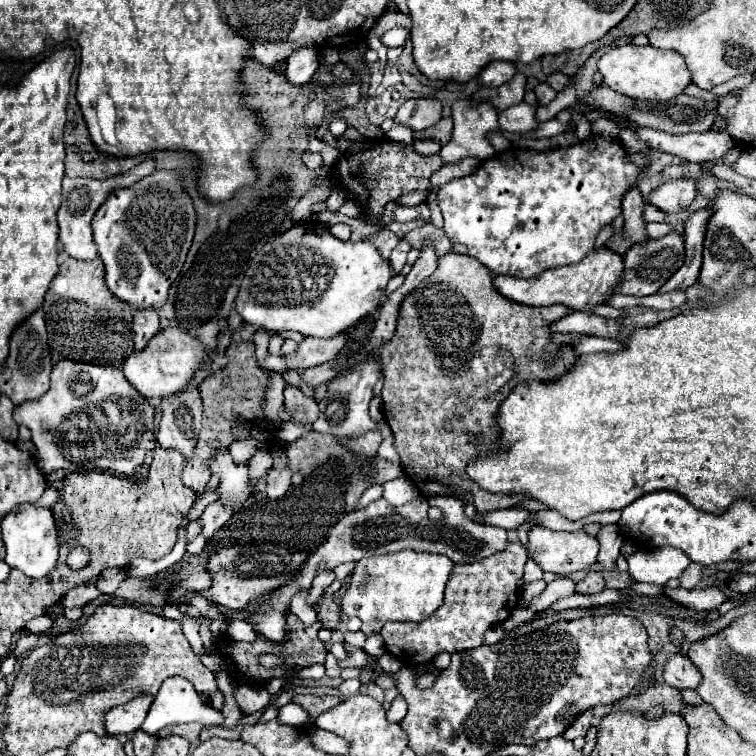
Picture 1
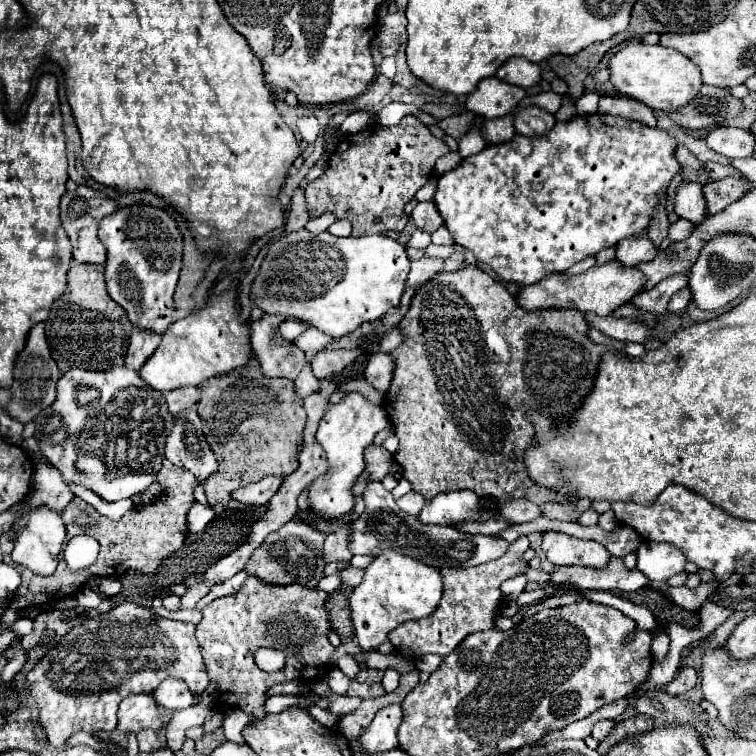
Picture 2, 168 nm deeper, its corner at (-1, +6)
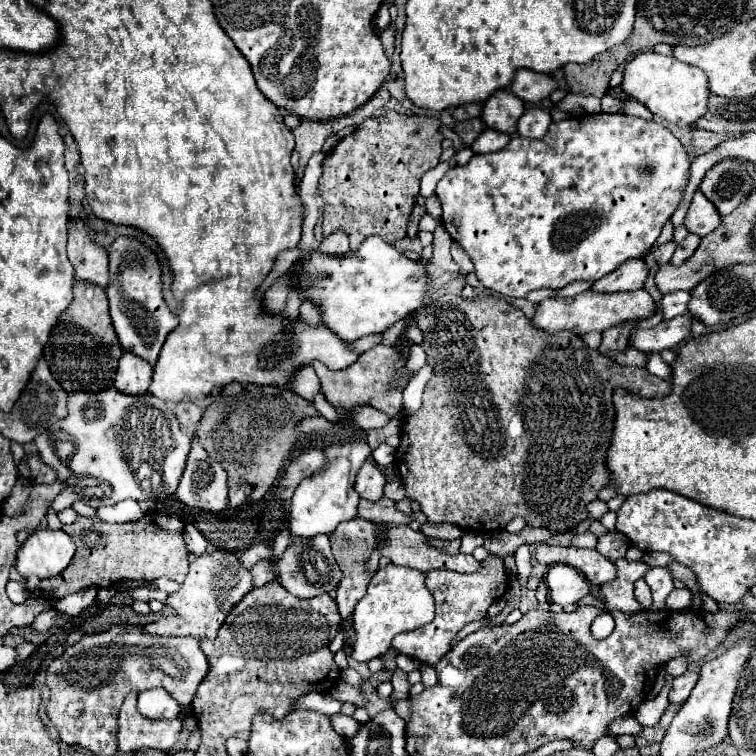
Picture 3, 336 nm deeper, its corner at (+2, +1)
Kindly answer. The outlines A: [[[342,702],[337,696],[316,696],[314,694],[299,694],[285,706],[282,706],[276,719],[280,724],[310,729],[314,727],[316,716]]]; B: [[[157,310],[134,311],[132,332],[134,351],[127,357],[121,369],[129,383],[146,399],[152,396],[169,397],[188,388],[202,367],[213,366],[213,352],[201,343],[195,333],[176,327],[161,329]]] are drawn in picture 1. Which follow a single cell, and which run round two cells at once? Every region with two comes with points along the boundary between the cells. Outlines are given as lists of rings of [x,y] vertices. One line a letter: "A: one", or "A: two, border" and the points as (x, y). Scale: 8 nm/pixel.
A: two, border (292, 701), (297, 703), (313, 721)
B: two, border (162, 329), (142, 350), (134, 351)

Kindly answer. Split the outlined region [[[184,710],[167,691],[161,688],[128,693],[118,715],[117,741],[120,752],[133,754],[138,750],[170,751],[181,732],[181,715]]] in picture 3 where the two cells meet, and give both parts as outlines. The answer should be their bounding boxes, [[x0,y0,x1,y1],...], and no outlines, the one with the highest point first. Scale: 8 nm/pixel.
[[137,688,184,720],[117,693,181,754]]

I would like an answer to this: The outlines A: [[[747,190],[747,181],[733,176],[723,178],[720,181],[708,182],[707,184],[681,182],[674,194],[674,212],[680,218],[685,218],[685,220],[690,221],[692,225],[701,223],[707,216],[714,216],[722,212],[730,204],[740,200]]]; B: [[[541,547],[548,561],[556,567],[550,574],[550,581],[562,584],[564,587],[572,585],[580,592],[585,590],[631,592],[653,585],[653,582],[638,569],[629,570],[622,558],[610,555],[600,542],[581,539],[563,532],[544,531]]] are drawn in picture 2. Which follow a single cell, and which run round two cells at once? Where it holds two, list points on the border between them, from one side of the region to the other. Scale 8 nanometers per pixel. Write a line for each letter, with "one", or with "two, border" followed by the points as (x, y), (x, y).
A: two, border (703, 184), (702, 195), (707, 215)
B: two, border (611, 555), (603, 567), (564, 565), (556, 568)

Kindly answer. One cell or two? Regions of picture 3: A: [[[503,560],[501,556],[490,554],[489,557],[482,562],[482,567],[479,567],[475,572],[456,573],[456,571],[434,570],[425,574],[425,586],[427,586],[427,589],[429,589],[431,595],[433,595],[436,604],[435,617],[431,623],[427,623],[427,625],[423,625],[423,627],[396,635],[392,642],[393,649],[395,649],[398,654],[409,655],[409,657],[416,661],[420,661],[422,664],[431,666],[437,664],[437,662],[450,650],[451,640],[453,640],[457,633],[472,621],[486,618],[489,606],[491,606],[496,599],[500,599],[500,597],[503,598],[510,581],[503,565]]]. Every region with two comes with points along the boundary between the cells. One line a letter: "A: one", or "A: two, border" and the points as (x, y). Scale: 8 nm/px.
A: one

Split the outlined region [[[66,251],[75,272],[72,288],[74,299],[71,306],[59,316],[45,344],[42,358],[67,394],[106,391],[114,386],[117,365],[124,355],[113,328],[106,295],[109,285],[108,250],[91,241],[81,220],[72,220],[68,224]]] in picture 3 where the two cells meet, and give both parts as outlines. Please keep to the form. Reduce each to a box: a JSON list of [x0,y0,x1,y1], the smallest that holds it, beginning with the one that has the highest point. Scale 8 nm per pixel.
[[66,220,108,290],[42,281,124,394]]

